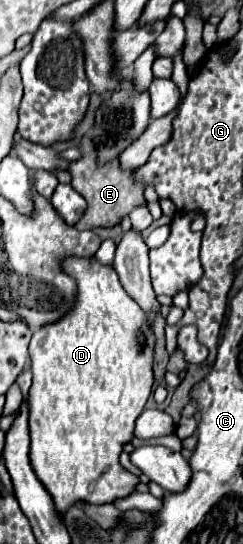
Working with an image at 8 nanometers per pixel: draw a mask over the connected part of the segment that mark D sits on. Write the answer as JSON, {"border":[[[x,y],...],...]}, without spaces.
{"border":[[[68,256],[62,260],[62,270],[76,280],[74,308],[60,320],[44,324],[32,334],[32,386],[28,396],[30,414],[30,464],[38,480],[52,494],[58,512],[66,512],[70,504],[86,500],[114,502],[118,496],[128,496],[138,484],[138,476],[124,470],[118,462],[122,444],[130,442],[134,422],[144,410],[144,404],[154,384],[154,344],[156,336],[148,322],[148,314],[124,290],[116,268],[98,262],[94,256]]]}

